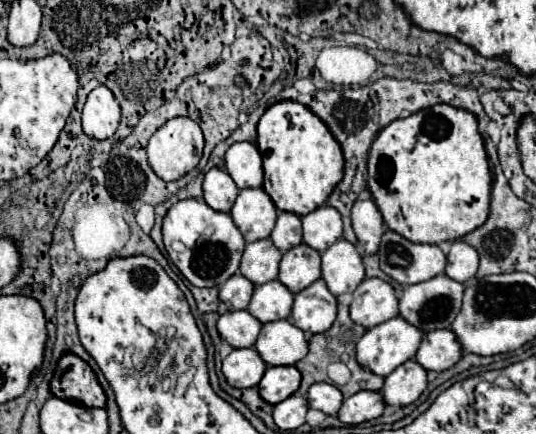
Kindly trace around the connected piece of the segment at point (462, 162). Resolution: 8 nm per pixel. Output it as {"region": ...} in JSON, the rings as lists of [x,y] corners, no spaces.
{"region":[[[437,104],[437,106],[425,108],[425,110],[419,110],[417,114],[411,114],[407,118],[393,120],[389,126],[385,126],[379,132],[377,140],[373,142],[373,146],[369,150],[369,164],[367,164],[367,168],[369,168],[369,182],[367,184],[369,184],[373,200],[377,202],[377,208],[383,214],[383,220],[385,220],[387,228],[399,232],[401,236],[409,238],[411,242],[441,244],[445,240],[459,240],[465,234],[469,234],[475,228],[479,228],[487,220],[487,216],[489,216],[489,200],[491,200],[491,182],[493,182],[493,178],[491,178],[491,170],[489,170],[485,142],[483,142],[483,136],[479,134],[479,128],[477,128],[477,116],[469,114],[469,110],[457,110],[455,106],[449,106],[449,104]]]}

